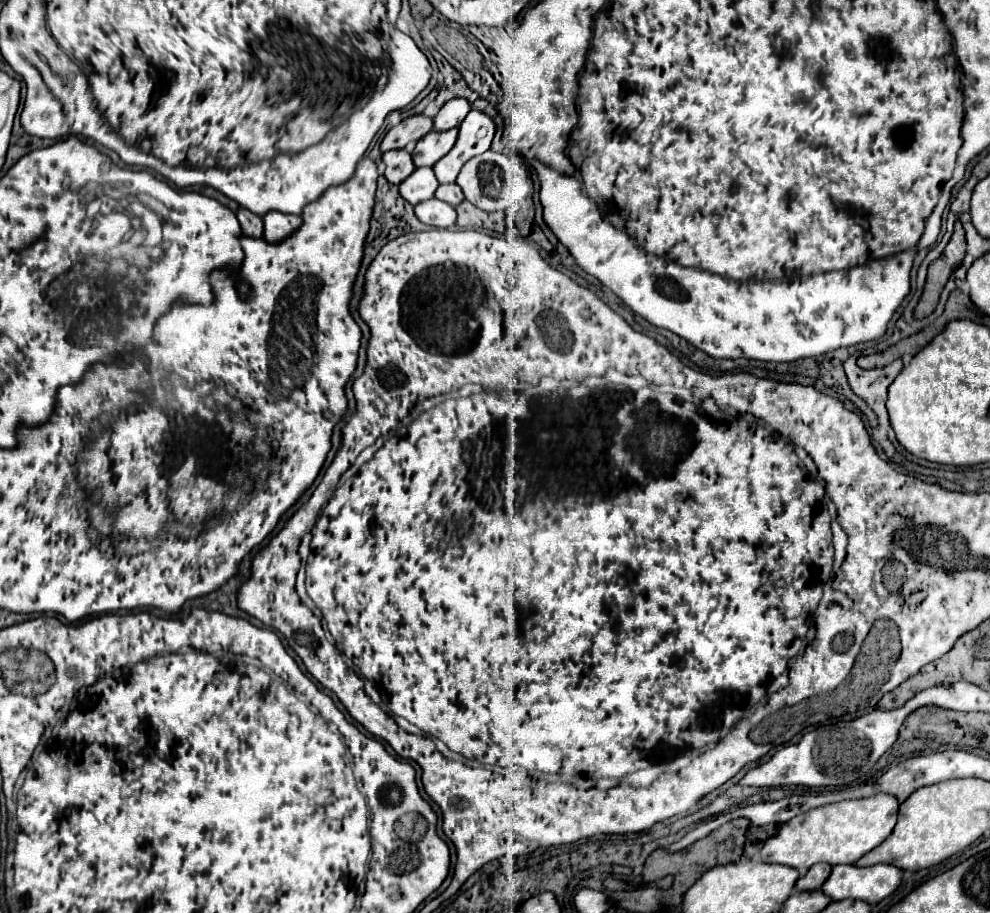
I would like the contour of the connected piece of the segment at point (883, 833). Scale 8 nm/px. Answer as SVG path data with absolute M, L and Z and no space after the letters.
M878 793L866 799L850 799L830 803L808 813L796 815L784 823L774 837L770 837L760 855L764 863L780 863L798 871L808 871L816 863L855 863L862 855L878 847L894 829L898 817L898 801L892 795Z

